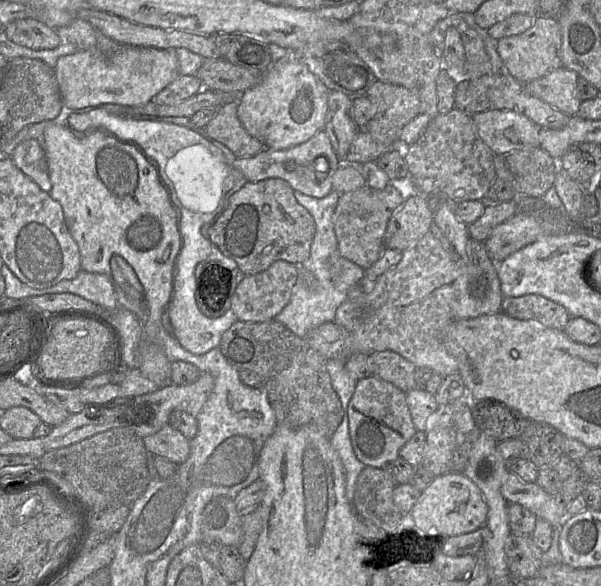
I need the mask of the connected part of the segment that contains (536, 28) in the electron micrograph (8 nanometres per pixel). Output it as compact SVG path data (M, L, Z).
M537 16L533 25L523 33L498 40L497 51L503 69L522 84L562 67L561 29L557 18Z

